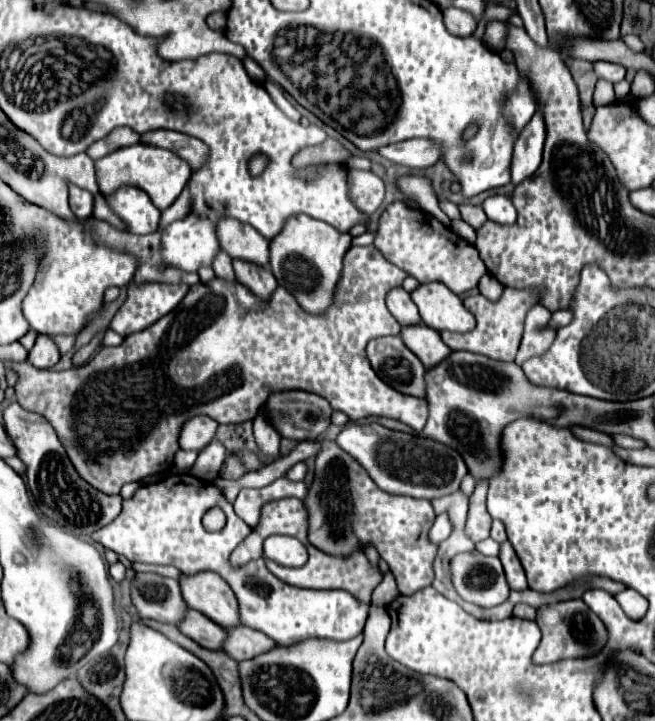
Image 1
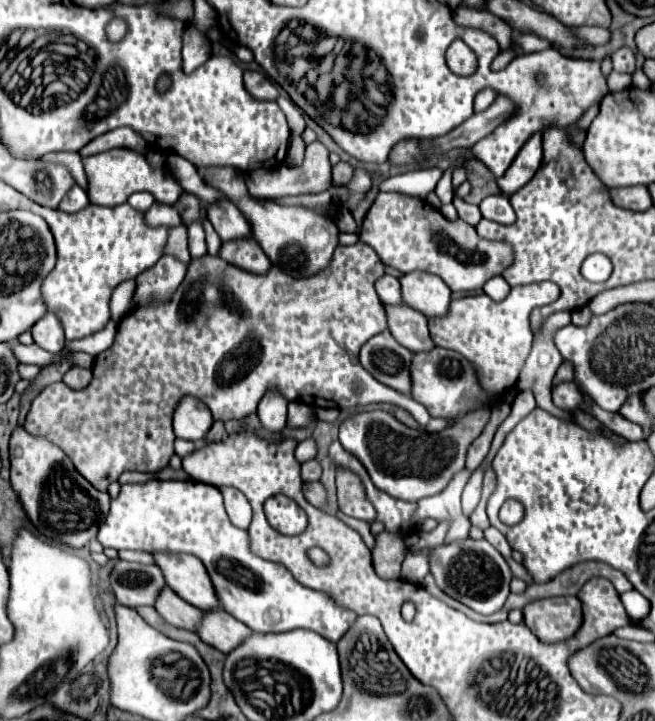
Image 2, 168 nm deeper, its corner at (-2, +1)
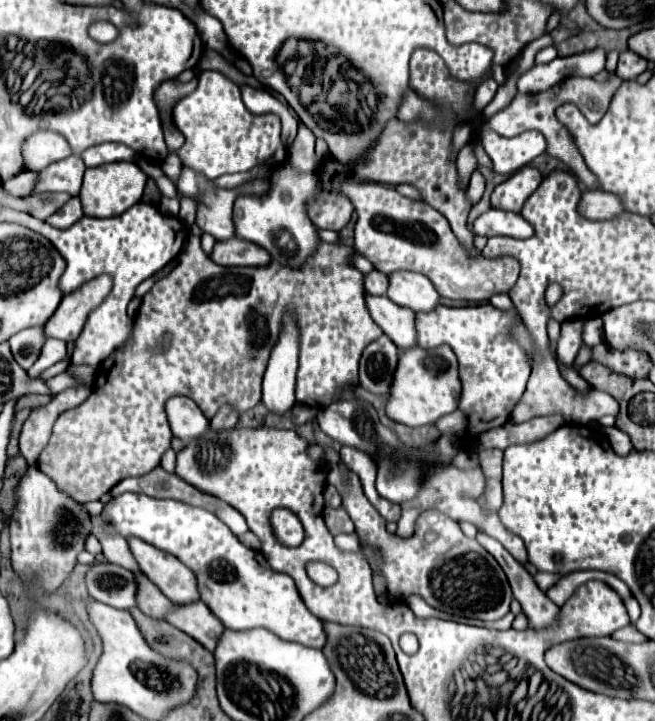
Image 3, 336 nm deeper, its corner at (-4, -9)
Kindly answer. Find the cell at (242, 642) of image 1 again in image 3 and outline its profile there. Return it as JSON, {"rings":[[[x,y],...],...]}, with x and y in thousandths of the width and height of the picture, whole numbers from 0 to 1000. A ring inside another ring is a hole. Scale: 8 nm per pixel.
{"rings":[[[310,834],[289,836],[289,842],[270,842],[270,847],[264,847],[264,853],[258,853],[255,861],[264,870],[301,886],[319,903],[328,900],[337,878],[344,875],[337,861],[319,847],[319,842]]]}

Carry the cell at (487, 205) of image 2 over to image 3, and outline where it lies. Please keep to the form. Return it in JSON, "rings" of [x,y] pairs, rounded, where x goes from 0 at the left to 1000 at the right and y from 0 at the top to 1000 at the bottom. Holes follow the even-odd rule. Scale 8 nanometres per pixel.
{"rings":[[[747,290],[731,304],[725,304],[722,323],[737,326],[737,329],[774,326],[774,329],[789,329],[789,331],[808,331],[817,320],[789,295],[771,295],[762,290]]]}

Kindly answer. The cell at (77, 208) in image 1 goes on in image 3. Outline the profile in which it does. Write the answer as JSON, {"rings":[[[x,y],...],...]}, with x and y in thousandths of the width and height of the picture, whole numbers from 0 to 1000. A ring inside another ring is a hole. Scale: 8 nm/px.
{"rings":[[[108,273],[87,295],[81,295],[75,304],[69,304],[75,312],[87,315],[87,318],[102,318],[111,309],[118,309],[127,301],[127,290],[124,290],[124,279],[121,273]]]}

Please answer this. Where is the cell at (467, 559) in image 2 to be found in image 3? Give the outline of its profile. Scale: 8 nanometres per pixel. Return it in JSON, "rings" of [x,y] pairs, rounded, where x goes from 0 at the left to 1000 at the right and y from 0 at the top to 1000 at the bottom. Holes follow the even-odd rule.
{"rings":[[[502,642],[499,664],[518,678],[524,689],[524,700],[542,725],[542,739],[551,748],[551,764],[557,775],[563,775],[569,795],[585,798],[591,820],[603,831],[640,825],[670,847],[734,861],[756,861],[777,850],[783,822],[768,789],[756,773],[744,767],[725,748],[707,742],[698,723],[685,720],[673,709],[646,709],[634,725],[631,742],[609,745],[591,736],[588,720],[554,687],[548,662],[542,656],[533,656],[527,667],[515,642]]]}

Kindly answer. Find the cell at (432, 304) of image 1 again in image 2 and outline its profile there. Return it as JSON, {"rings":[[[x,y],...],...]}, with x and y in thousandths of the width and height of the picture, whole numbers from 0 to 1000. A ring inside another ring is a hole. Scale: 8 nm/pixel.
{"rings":[[[631,376],[612,384],[618,423],[637,429],[649,440],[679,440],[689,423],[689,401],[673,384]]]}

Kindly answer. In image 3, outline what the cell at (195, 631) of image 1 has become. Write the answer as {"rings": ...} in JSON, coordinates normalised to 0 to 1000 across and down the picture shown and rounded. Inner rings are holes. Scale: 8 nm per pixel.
{"rings":[[[209,795],[209,842],[237,859],[249,859],[261,845],[264,836],[258,836],[258,831],[252,831],[252,825],[246,825],[246,820],[215,795]]]}

